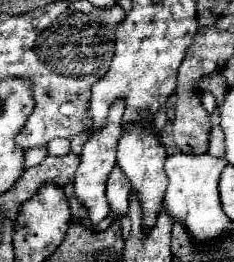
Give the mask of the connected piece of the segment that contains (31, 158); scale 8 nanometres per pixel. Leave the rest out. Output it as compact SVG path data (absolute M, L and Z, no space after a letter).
M37 146L37 148L29 148L27 150L27 154L25 154L25 166L29 168L29 166L35 166L35 164L39 164L45 156L49 154L49 150L47 150L47 146Z

